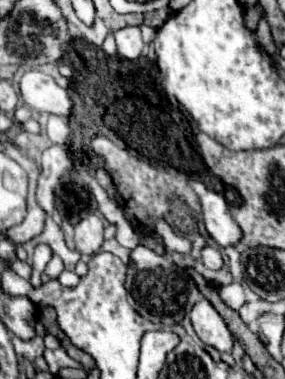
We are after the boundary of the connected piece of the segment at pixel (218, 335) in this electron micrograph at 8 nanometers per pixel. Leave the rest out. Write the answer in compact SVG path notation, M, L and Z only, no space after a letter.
M200 300L192 312L192 326L198 334L198 338L208 344L214 346L220 352L232 352L232 344L234 344L234 336L230 334L226 322L222 320L222 316L214 310L214 306L208 300Z

